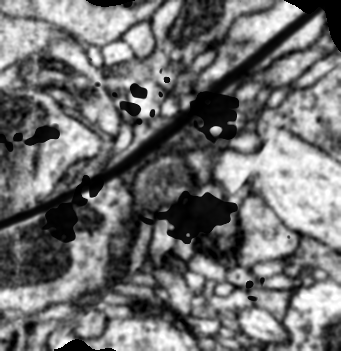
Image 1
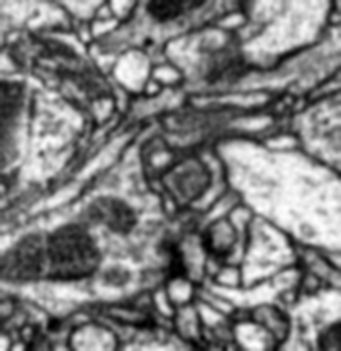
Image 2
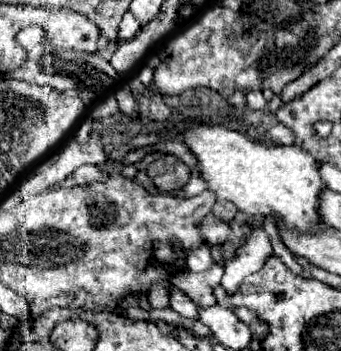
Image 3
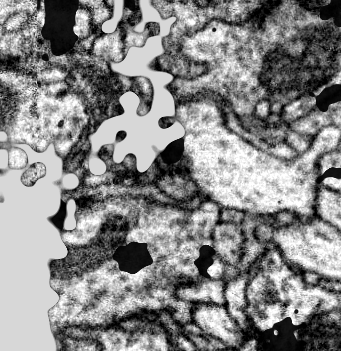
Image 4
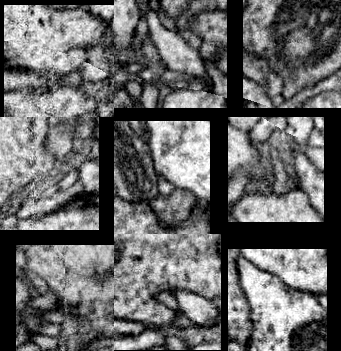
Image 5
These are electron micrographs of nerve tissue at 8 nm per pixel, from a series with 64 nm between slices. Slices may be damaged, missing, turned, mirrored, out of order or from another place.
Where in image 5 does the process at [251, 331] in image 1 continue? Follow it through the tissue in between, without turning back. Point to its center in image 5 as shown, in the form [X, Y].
[205, 313]

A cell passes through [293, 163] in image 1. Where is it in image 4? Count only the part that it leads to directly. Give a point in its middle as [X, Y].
[233, 173]

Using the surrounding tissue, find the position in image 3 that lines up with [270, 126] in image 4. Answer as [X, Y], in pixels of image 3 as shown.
[262, 117]

